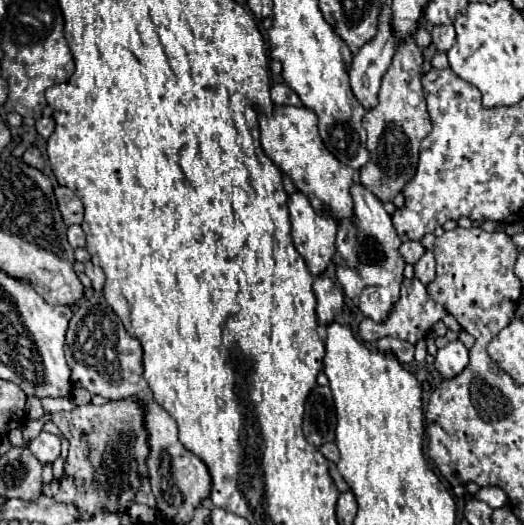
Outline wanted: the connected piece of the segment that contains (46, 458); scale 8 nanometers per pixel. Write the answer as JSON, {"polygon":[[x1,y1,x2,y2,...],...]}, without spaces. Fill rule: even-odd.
{"polygon":[[43,430,37,438,29,442,29,450,43,466,53,464,61,456,61,440,55,434,49,434]]}

